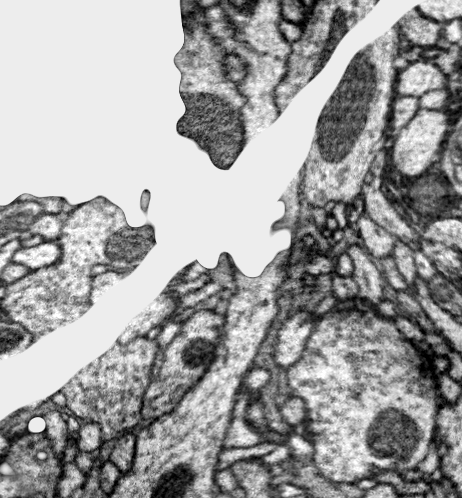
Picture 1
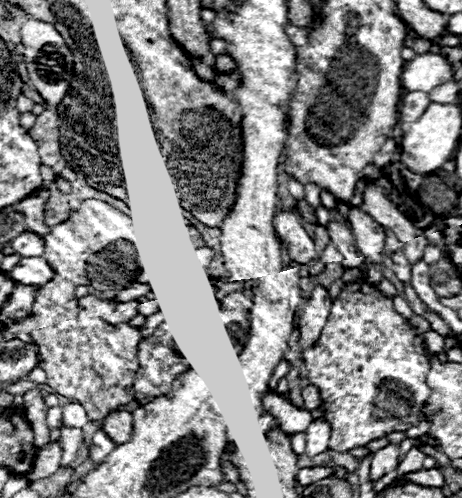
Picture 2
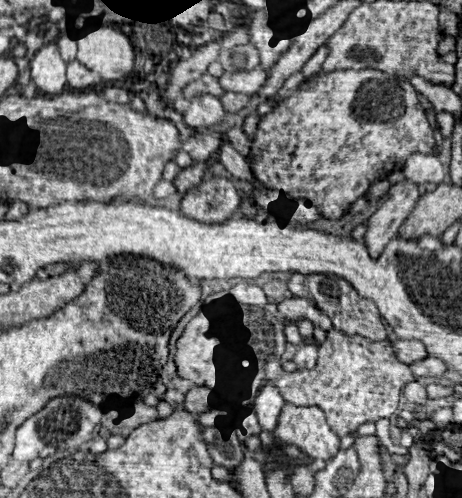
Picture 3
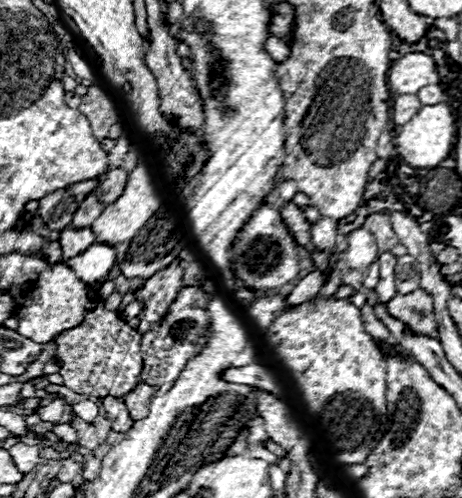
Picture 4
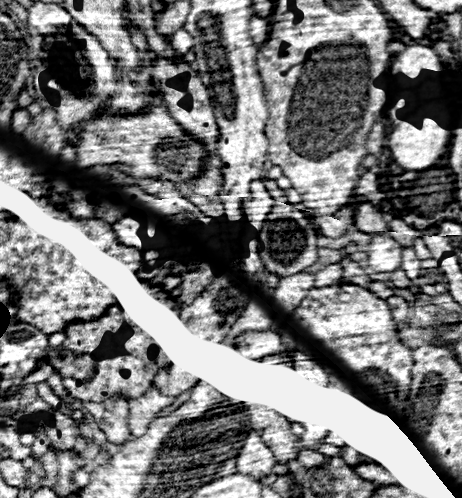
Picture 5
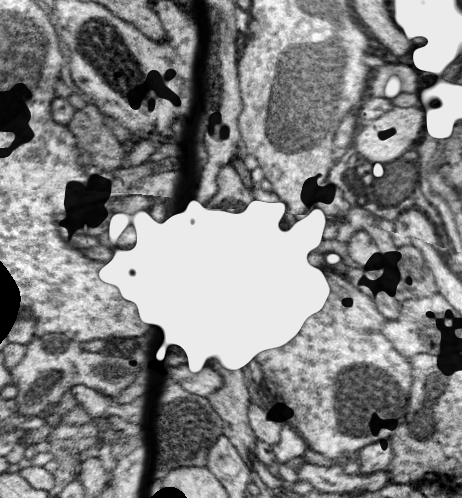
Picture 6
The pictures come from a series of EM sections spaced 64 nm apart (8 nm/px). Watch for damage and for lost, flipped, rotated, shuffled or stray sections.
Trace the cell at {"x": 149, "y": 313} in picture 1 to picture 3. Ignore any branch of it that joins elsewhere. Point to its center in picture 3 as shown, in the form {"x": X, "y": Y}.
{"x": 306, "y": 356}

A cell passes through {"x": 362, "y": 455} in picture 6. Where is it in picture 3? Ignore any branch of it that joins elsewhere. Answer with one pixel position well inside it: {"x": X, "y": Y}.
{"x": 442, "y": 97}

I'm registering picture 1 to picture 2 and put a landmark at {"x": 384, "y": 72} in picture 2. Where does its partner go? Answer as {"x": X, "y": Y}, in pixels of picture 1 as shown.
{"x": 380, "y": 79}

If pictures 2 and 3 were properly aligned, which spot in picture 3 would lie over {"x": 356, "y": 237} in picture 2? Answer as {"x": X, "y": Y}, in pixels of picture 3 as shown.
{"x": 204, "y": 125}

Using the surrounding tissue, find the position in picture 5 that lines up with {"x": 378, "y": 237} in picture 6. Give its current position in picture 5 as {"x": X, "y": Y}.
{"x": 403, "y": 248}

